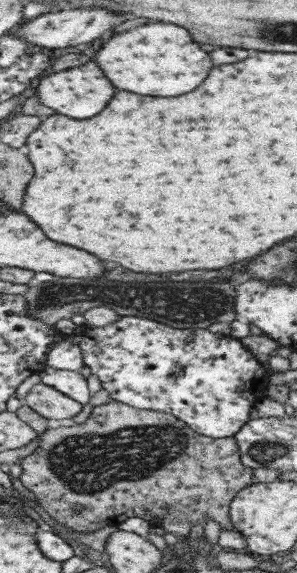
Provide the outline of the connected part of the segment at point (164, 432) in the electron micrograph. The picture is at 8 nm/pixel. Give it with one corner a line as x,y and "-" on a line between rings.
112,400
107,404
94,408
89,418
83,423
74,423
68,427
48,428
46,432
42,433
37,450
22,462
22,474
19,480
38,500
39,512
46,518
54,520
60,526
68,528
68,530
90,534
94,531
100,531
104,527
115,527
124,522
124,520
128,520
128,518
138,517
146,520
148,523
153,522
158,526
162,526
162,528
174,534
177,538
184,538
189,536
192,524
200,523
204,525
206,520
220,523
223,529
234,531
235,525
232,522
231,504
240,491
252,485
252,478
254,478
254,469
243,463
238,442
234,437
216,439
201,436
196,430
191,428
191,425
186,424
186,422
172,414
138,409

